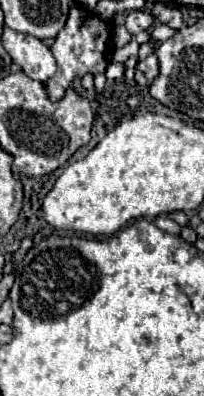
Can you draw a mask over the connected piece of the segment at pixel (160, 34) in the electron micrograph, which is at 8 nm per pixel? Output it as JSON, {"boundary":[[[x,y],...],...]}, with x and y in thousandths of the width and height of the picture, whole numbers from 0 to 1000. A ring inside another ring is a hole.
{"boundary":[[[775,66],[775,71],[755,71],[755,76],[735,81],[735,91],[745,91],[745,101],[775,101],[765,116],[784,116],[784,106],[843,96],[863,81],[873,81],[873,76],[853,76],[853,71],[833,71],[833,66]]]}

